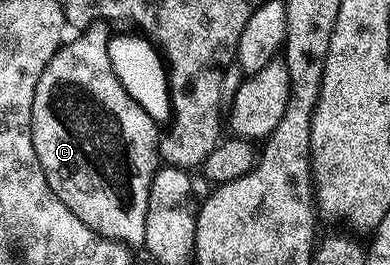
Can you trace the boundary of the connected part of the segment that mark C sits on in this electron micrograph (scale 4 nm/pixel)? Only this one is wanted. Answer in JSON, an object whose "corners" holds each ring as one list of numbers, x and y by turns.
{"corners":[[100,21,82,28,76,34,79,36,68,38,49,65,45,65,45,73,41,73,41,81,37,81,37,93,33,93,31,136,45,181,49,181,49,189,65,201,65,209,69,209,73,217,81,217,81,221,101,237,116,239,118,243,139,249,143,247,145,237,149,185,161,166,161,131,153,117,149,117,149,113,125,93,125,85,117,81,117,73,113,73,109,61,107,27,106,22]]}

